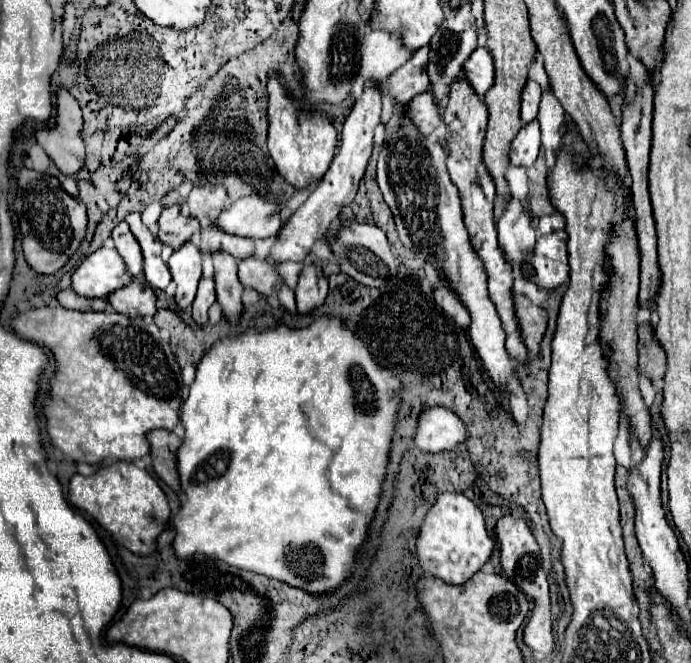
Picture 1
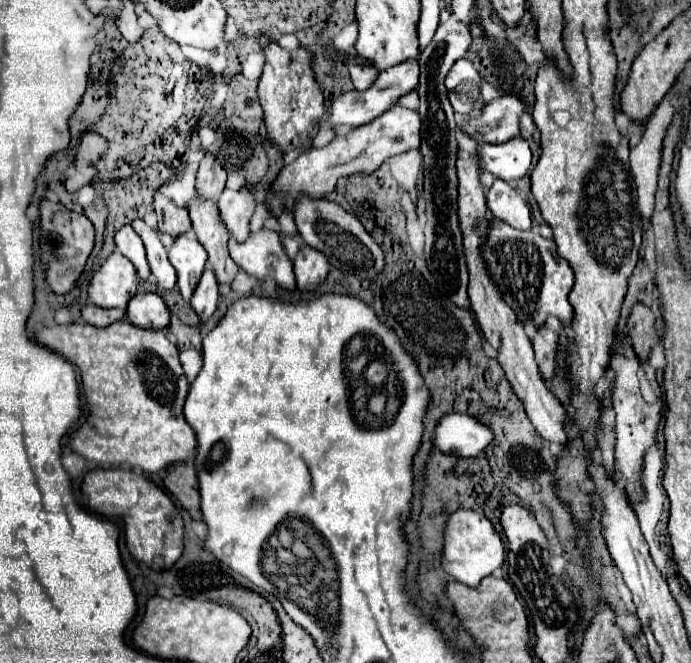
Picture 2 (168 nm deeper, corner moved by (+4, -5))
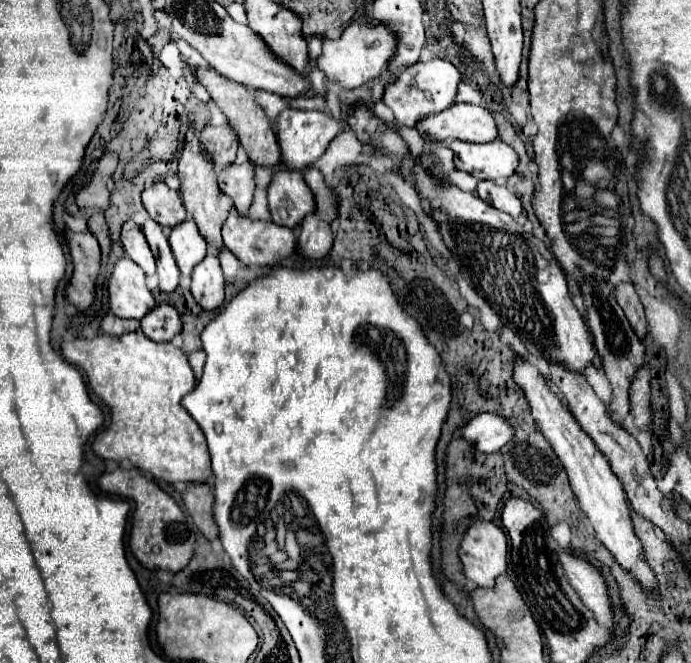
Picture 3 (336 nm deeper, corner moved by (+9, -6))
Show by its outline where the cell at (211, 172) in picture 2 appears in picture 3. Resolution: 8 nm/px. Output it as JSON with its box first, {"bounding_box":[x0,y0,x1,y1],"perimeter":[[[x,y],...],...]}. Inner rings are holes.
{"bounding_box":[200,123,240,171],"perimeter":[[[208,123],[200,131],[200,143],[202,143],[202,149],[210,153],[210,159],[216,163],[216,171],[230,165],[236,159],[236,151],[240,147],[238,135],[230,125],[214,127]]]}

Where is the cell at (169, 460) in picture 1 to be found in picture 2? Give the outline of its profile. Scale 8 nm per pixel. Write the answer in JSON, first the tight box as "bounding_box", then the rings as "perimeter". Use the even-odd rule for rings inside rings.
{"bounding_box":[163,462,201,520],"perimeter":[[[177,462],[167,468],[167,476],[163,478],[165,488],[179,500],[179,504],[191,514],[191,518],[201,520],[199,512],[199,492],[195,480],[195,468],[191,462]]]}

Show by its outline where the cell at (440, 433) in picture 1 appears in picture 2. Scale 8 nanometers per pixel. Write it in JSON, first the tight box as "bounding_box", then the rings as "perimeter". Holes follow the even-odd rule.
{"bounding_box":[433,412,493,456],"perimeter":[[[457,412],[443,416],[433,432],[433,446],[453,456],[477,456],[491,440],[493,432],[489,426]]]}

